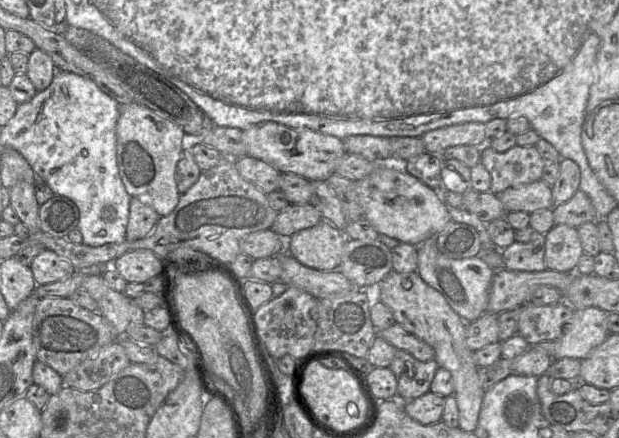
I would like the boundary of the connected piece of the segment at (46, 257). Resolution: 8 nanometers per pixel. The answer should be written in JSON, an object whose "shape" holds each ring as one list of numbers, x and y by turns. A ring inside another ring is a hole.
{"shape":[[43,250,29,266,37,286,67,279,76,271,70,261,51,250]]}

